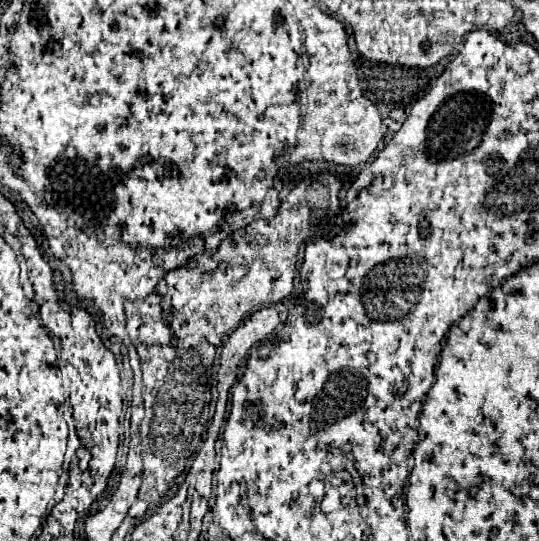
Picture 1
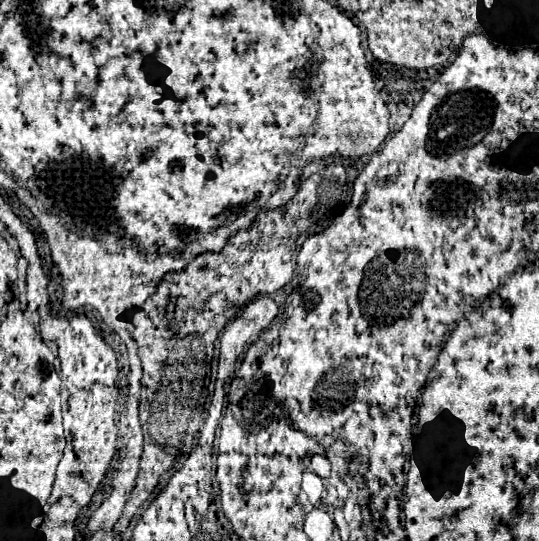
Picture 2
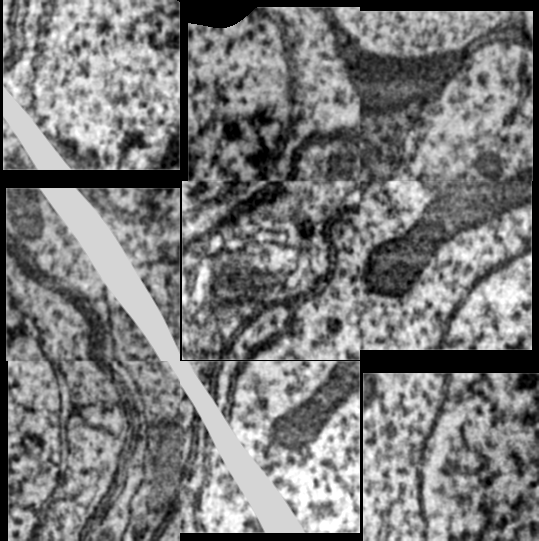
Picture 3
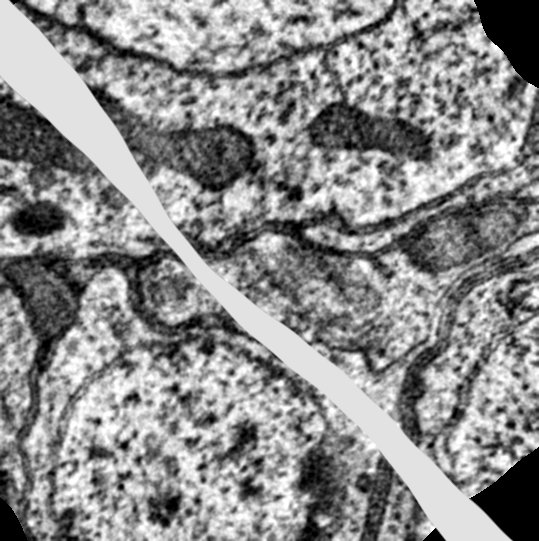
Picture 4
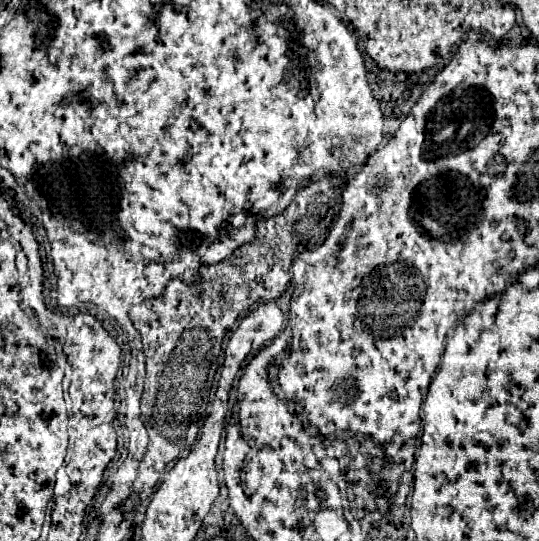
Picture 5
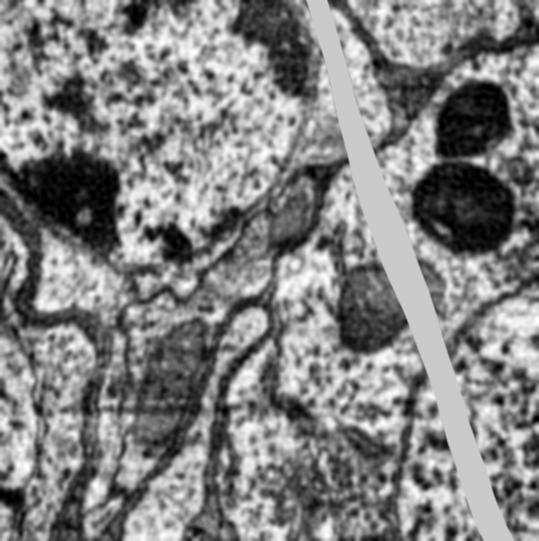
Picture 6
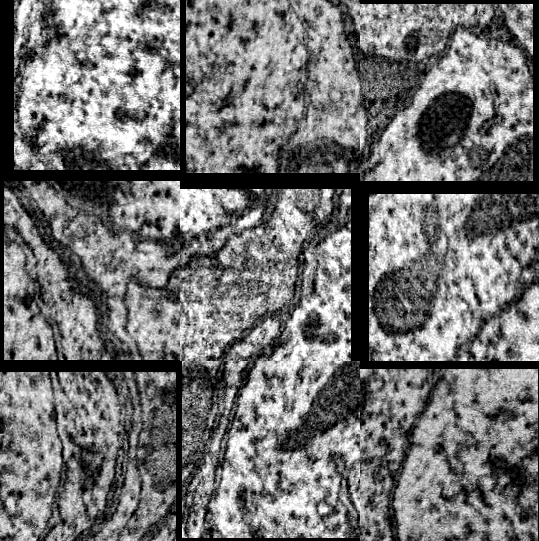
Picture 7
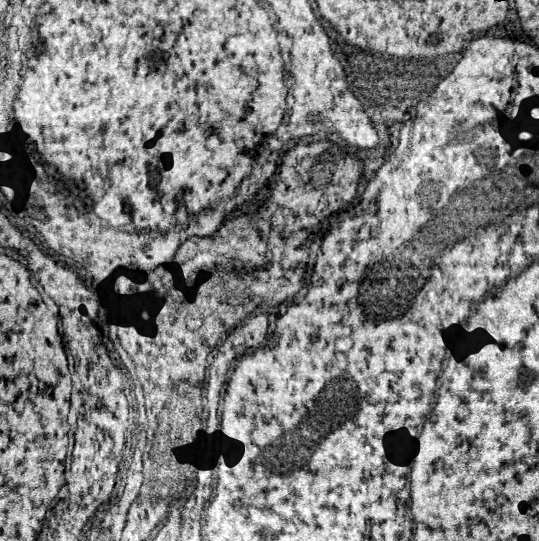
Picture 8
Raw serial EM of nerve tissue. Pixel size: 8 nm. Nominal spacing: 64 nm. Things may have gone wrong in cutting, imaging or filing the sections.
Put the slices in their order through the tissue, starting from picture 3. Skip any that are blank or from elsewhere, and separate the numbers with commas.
3, 8, 4, 7, 1, 2, 5, 6

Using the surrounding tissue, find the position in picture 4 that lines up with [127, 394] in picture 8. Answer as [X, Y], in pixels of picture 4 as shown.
[464, 296]

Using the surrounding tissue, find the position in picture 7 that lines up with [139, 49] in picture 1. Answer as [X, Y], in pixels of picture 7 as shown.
[159, 48]

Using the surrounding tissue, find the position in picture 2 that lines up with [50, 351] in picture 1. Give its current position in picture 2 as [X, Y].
[48, 358]

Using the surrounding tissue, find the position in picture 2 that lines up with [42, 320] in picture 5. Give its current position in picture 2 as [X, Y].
[41, 327]

